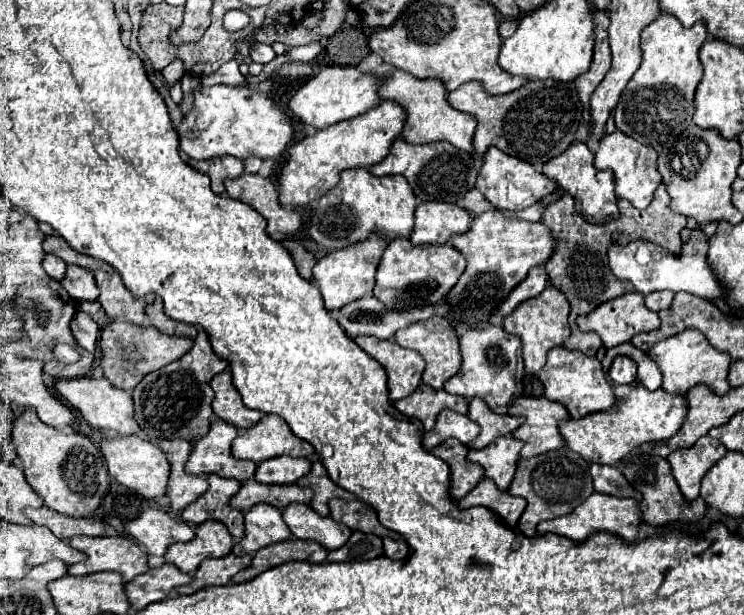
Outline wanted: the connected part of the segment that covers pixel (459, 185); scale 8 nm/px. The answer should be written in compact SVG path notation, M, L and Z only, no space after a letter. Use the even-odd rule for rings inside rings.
M397 138L393 142L387 158L383 162L371 166L369 172L375 176L403 174L419 200L441 200L441 202L457 204L469 190L475 188L477 162L471 154L457 150L449 142L433 142L433 144L415 146L403 138Z

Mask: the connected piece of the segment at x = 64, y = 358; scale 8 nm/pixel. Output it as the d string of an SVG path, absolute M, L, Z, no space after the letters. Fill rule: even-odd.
M67 344L55 346L53 356L59 356L59 360L61 360L63 364L71 364L71 362L77 362L77 360L81 358L81 354L77 352L77 348L75 348L75 346L67 346Z

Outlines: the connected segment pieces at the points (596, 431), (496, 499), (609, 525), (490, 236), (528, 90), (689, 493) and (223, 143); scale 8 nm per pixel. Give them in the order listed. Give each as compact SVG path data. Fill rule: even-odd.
M639 382L627 386L617 384L615 398L617 402L609 410L595 412L579 420L569 418L559 422L559 432L565 438L567 446L581 454L585 460L599 464L617 464L633 448L645 442L669 440L683 424L683 414L687 414L687 410L683 410L683 394L667 394L663 388L651 392Z
M483 478L465 498L457 500L459 508L471 508L471 506L485 506L489 510L493 510L507 526L515 528L527 502L525 498L519 496L511 496L503 490L499 490L495 486L495 482L491 482L489 478Z
M593 492L571 514L563 516L563 518L553 518L553 520L541 522L539 524L539 534L553 532L553 534L567 536L567 538L571 538L575 542L583 542L589 534L599 532L599 530L607 530L607 532L619 534L621 538L627 538L627 542L635 542L637 540L637 532L639 532L639 524L641 524L639 500L635 500L635 498L615 498L611 494L597 494L597 492Z
M497 208L475 216L471 228L465 234L453 236L449 242L467 258L463 276L447 294L447 302L455 310L453 320L449 318L453 328L481 328L489 322L489 314L501 300L505 300L511 288L527 276L529 268L547 262L547 258L551 258L551 250L555 250L555 238L551 238L551 230L547 230L543 222L507 218Z
M551 78L529 80L519 90L503 96L487 94L479 82L467 82L449 92L447 100L453 108L477 118L477 130L473 138L477 156L485 156L485 152L495 146L505 154L531 162L535 168L541 168L547 160L563 154L573 144L583 112L575 84L555 82Z
M703 436L691 448L675 450L667 456L673 476L687 500L695 500L699 496L701 478L705 472L723 458L727 448L723 444L713 444L711 436Z
M199 86L195 92L195 104L179 128L179 148L195 160L209 160L217 156L235 156L239 160L247 160L251 156L257 158L273 158L277 160L287 144L293 140L293 124L287 114L265 94L251 92L249 88L241 86Z

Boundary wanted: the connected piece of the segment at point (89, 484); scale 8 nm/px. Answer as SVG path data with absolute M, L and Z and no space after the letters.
M25 408L13 422L13 444L23 462L27 482L45 500L45 506L75 518L93 514L99 508L109 486L109 474L105 474L101 452L87 436L51 428L39 422L35 410Z

